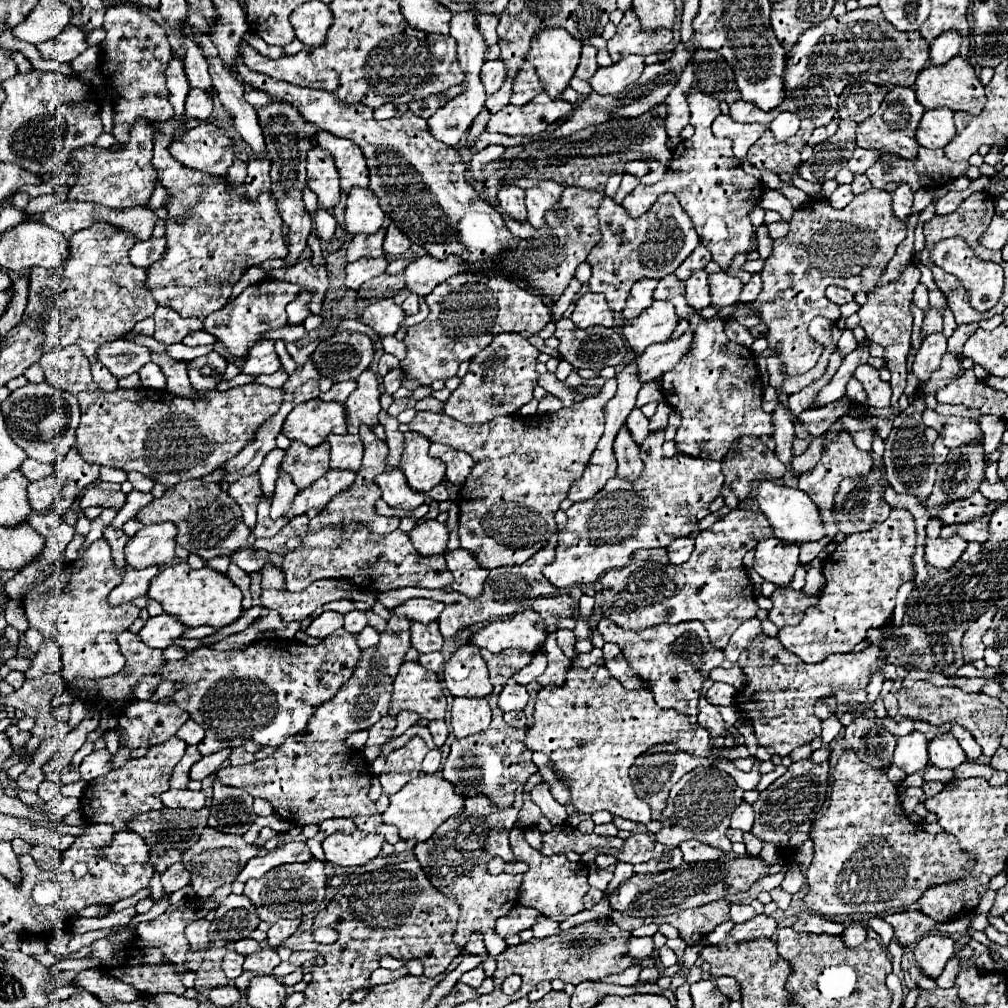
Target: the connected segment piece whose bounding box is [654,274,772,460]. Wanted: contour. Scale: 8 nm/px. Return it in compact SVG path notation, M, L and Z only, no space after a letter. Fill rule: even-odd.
M674 274L664 276L656 290L656 300L670 300L679 319L686 319L694 333L690 352L680 364L662 376L662 392L666 402L682 414L682 424L676 432L676 444L680 454L694 458L722 460L726 450L740 436L772 436L770 414L762 410L762 380L758 374L754 352L746 346L728 340L718 316L702 317L688 305L685 299L685 285Z

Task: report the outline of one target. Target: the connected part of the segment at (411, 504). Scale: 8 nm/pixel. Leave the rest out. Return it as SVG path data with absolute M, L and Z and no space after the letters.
M400 468L380 474L378 486L382 488L382 500L392 508L418 508L426 496L426 492L414 492L414 488L410 488Z

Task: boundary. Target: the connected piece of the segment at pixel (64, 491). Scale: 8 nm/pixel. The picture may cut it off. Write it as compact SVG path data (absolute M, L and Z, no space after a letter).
M72 448L58 464L56 464L56 478L60 478L60 494L58 500L54 502L52 510L60 516L72 506L76 496L98 478L100 466L98 464L88 464L86 460L80 458L80 454Z

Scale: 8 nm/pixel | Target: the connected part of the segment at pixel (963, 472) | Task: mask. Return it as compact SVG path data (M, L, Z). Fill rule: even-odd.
M982 440L954 448L950 450L948 460L942 466L938 466L934 490L924 502L924 506L930 510L930 516L936 518L938 504L970 496L974 490L978 490L982 480L984 480Z

